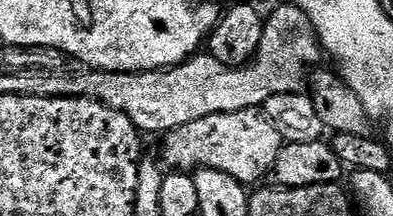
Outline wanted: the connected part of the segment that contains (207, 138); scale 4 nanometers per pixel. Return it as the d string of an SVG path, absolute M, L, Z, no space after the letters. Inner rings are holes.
M258 109L208 115L204 119L196 119L196 123L184 123L184 127L170 130L161 141L163 166L170 165L166 167L174 171L215 169L243 183L258 181L265 173L267 176L284 144L265 112Z

